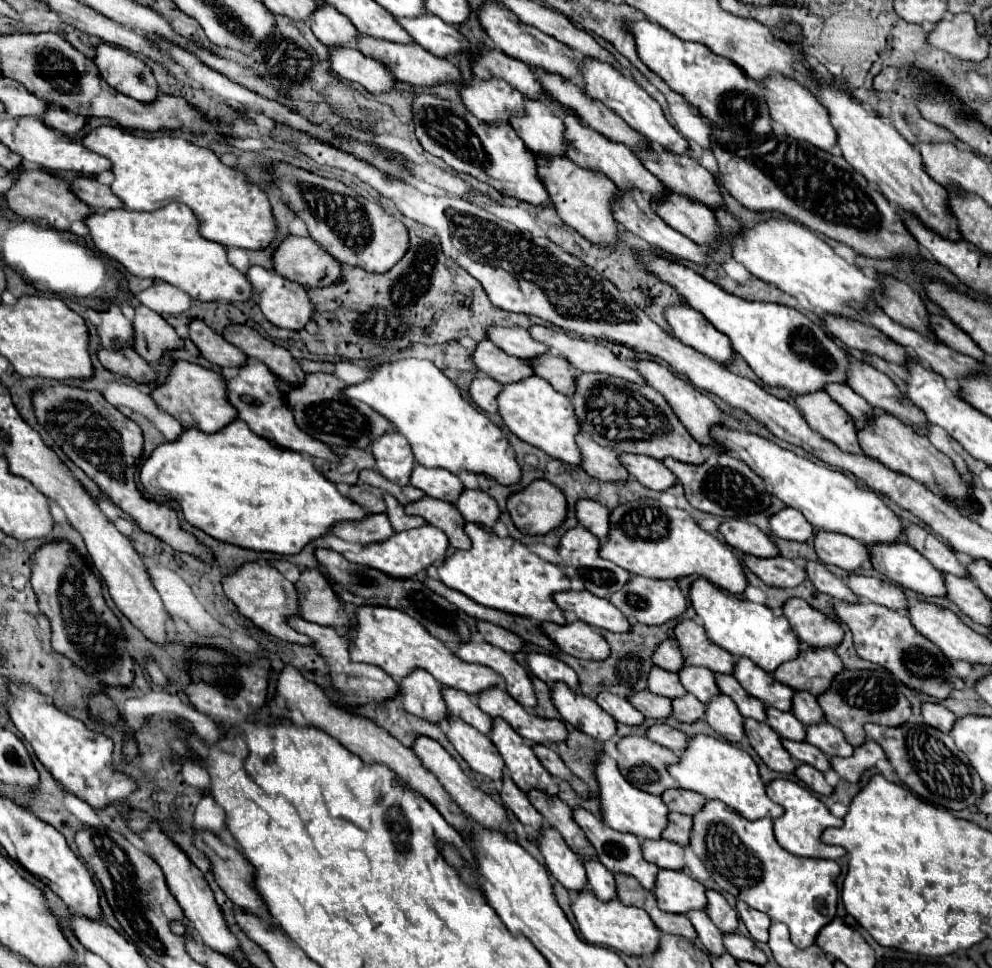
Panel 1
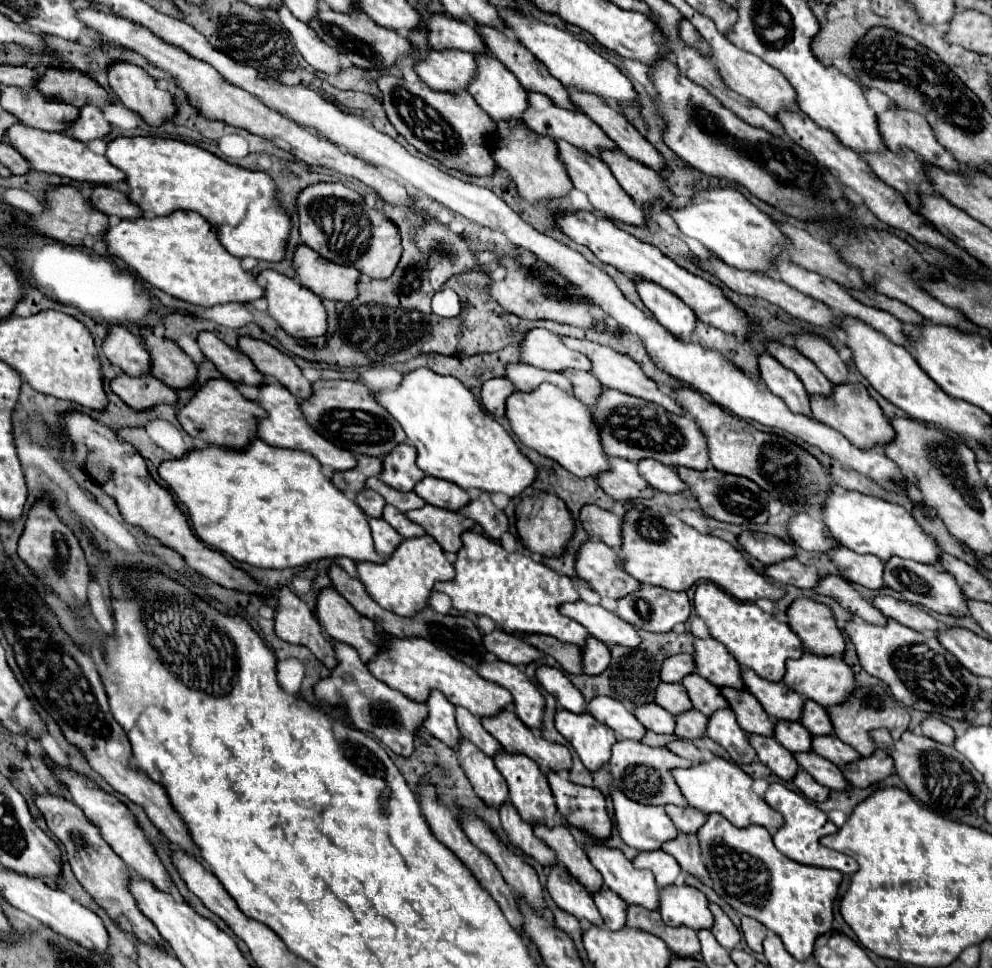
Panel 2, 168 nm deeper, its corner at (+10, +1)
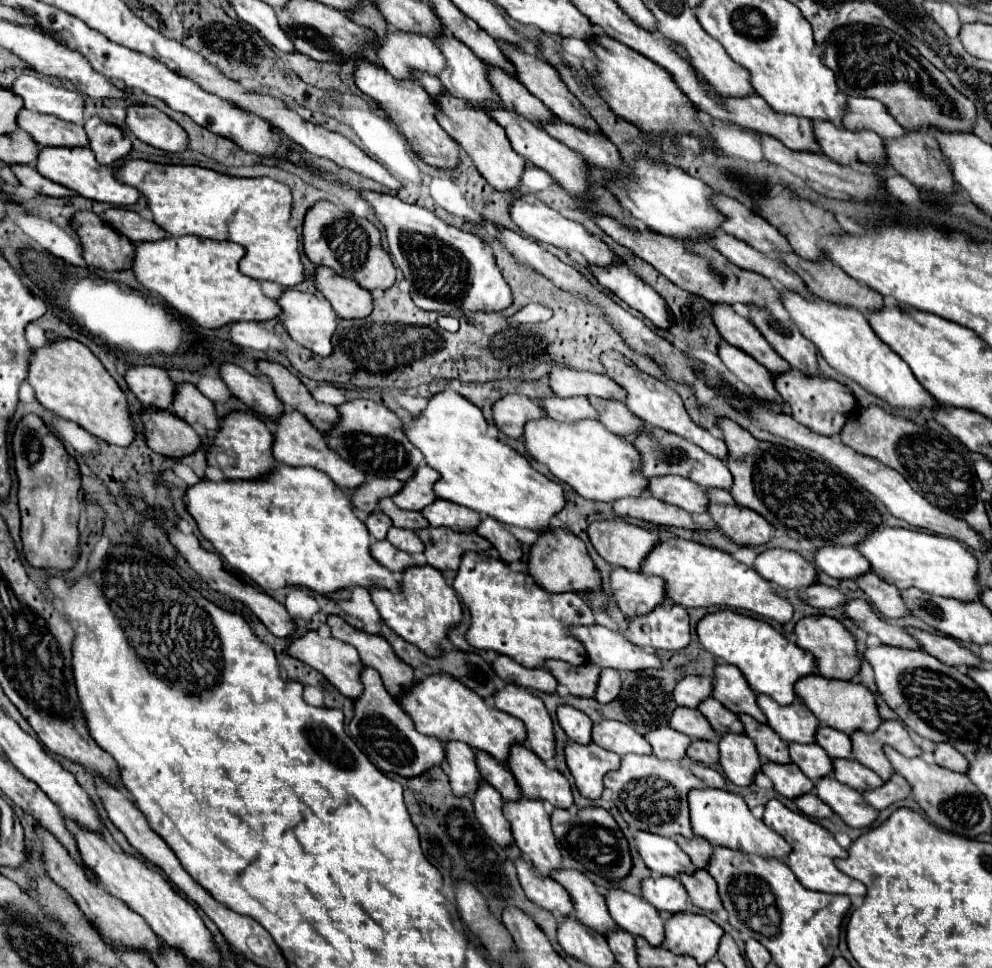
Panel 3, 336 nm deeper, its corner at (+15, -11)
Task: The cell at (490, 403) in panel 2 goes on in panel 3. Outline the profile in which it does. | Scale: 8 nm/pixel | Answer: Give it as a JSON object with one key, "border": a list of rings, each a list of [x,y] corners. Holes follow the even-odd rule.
{"border":[[[508,394],[500,398],[492,410],[496,426],[510,438],[522,438],[524,422],[546,418],[544,408],[540,408],[536,400],[520,394]]]}

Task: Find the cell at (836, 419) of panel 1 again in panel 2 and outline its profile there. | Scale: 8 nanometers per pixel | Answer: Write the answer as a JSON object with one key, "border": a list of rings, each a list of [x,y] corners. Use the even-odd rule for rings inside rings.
{"border":[[[767,352],[759,358],[759,372],[761,372],[761,378],[767,384],[767,388],[775,396],[785,400],[785,404],[789,406],[791,412],[805,414],[811,418],[809,394],[805,392],[805,388],[795,372],[787,370],[777,358],[773,358]]]}

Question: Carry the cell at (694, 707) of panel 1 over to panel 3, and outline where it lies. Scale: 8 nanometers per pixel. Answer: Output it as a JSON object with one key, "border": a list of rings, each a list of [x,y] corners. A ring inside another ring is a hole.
{"border":[[[694,740],[692,746],[688,748],[688,756],[694,762],[702,762],[702,764],[716,764],[718,762],[718,744],[716,742],[706,742],[706,740]]]}

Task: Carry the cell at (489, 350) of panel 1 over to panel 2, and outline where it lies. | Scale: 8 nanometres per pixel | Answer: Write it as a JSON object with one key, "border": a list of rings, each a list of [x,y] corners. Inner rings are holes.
{"border":[[[507,364],[505,366],[505,378],[511,380],[511,384],[521,390],[521,392],[531,392],[535,390],[541,382],[549,382],[549,384],[555,384],[557,388],[565,390],[565,392],[571,392],[571,382],[557,374],[557,372],[545,372],[541,368],[533,368],[529,364]]]}

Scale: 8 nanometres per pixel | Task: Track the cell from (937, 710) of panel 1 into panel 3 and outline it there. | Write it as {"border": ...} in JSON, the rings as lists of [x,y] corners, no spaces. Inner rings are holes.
{"border":[[[938,744],[936,752],[934,752],[934,760],[936,760],[936,764],[940,764],[952,772],[960,772],[960,774],[968,772],[968,760],[952,744]]]}

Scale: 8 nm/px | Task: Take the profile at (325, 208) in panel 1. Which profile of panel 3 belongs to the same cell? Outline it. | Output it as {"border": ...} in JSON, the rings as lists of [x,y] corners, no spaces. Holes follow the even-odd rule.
{"border":[[[318,202],[304,220],[304,252],[316,266],[328,266],[336,274],[356,280],[366,290],[390,288],[396,280],[396,268],[390,254],[380,244],[378,228],[366,218],[338,210],[332,202]]]}

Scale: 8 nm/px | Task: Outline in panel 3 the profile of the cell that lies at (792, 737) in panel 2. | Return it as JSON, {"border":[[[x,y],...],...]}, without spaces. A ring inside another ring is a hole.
{"border":[[[790,744],[790,756],[810,780],[832,774],[832,758],[818,744]]]}

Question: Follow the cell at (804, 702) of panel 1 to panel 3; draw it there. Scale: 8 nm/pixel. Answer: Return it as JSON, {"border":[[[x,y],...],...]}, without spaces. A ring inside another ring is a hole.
{"border":[[[822,726],[816,734],[816,744],[822,746],[830,758],[852,758],[852,740],[848,734],[830,728],[830,726]]]}

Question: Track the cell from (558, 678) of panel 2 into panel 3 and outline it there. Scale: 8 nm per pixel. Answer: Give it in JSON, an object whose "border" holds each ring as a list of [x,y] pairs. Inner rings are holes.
{"border":[[[560,706],[558,708],[558,722],[564,728],[564,732],[570,736],[572,742],[578,744],[590,744],[592,742],[592,720],[584,716],[584,712],[570,708],[570,706]]]}

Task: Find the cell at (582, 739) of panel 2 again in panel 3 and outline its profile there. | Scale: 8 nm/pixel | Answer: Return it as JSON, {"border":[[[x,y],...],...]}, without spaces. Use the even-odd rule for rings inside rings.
{"border":[[[596,744],[566,746],[566,762],[576,780],[578,792],[588,800],[598,800],[604,790],[602,778],[620,768],[620,756]]]}

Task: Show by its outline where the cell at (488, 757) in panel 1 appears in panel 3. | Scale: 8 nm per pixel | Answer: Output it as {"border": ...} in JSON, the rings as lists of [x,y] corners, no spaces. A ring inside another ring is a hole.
{"border":[[[482,782],[472,802],[474,802],[476,818],[482,824],[488,838],[500,844],[502,848],[508,848],[510,844],[514,844],[510,824],[502,812],[504,798],[500,796],[500,792],[496,792],[496,788],[492,788],[488,782]]]}

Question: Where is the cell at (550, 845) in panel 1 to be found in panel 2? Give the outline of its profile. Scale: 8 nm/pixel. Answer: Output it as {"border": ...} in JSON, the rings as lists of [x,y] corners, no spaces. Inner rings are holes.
{"border":[[[553,864],[553,868],[549,868],[547,890],[561,910],[573,914],[579,920],[587,920],[599,926],[603,924],[591,894],[575,876],[569,876],[559,864]]]}

